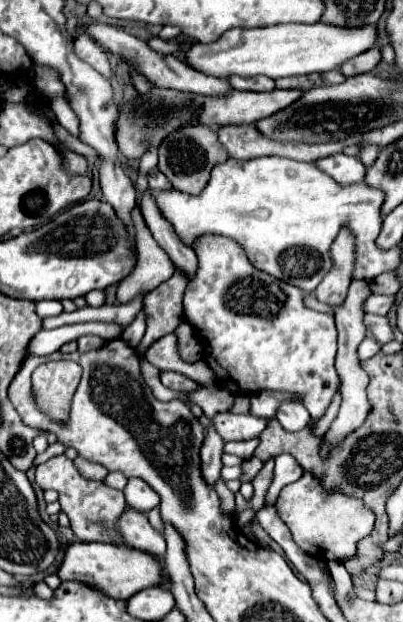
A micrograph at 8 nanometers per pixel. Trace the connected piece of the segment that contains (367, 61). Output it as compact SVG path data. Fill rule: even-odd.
M372 47L370 51L364 51L358 57L342 63L340 65L340 71L346 77L354 77L354 75L360 75L360 73L370 73L380 63L380 59L382 59L380 57L380 49L378 47Z

